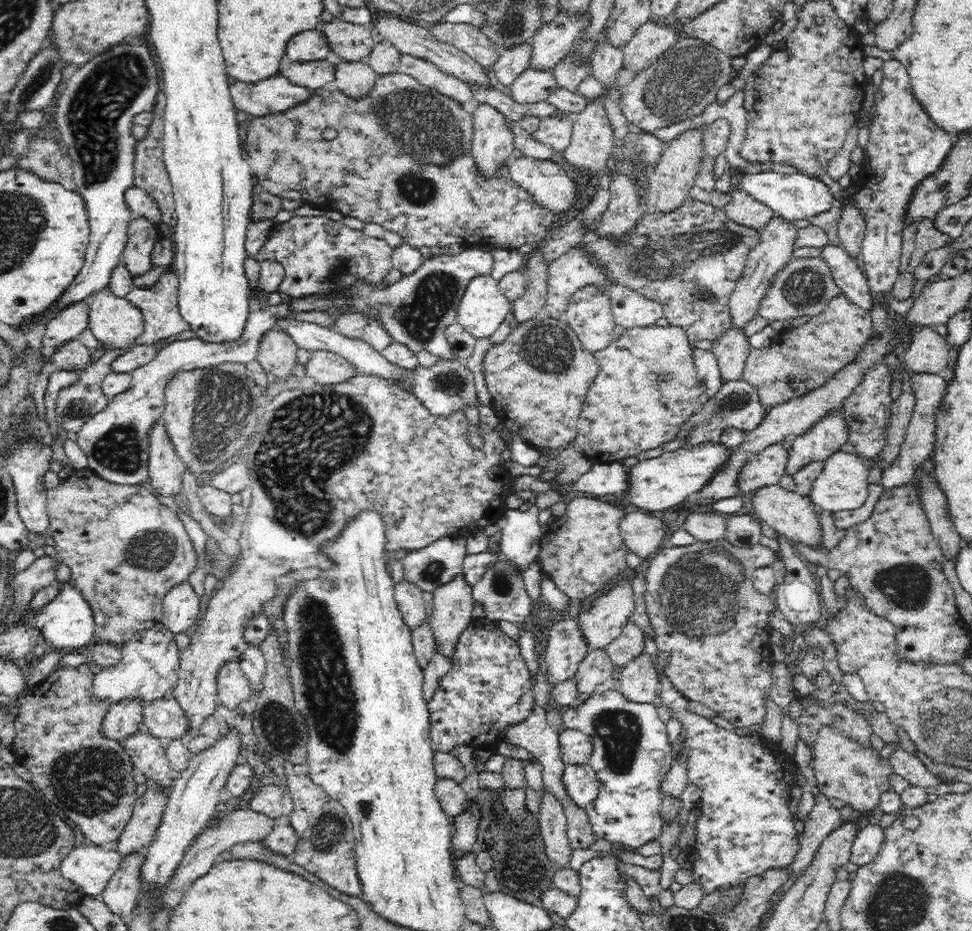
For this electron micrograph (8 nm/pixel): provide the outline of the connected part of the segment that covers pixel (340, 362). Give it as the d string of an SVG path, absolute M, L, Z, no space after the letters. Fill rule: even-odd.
M312 350L304 364L305 376L314 378L318 385L347 381L355 375L355 368L346 359L325 350Z

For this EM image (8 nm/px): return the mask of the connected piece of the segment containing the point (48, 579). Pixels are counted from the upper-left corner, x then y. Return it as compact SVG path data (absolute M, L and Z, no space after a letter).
M44 555L34 558L34 562L16 574L12 580L12 588L14 588L14 606L19 612L24 613L26 602L34 596L40 588L52 586L56 579L56 566L63 560L56 555L56 558Z

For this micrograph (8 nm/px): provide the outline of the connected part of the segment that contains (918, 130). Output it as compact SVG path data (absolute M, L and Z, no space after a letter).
M896 58L882 60L882 82L875 95L875 119L870 128L868 140L864 144L865 156L868 156L866 165L866 174L876 176L868 178L860 192L855 192L852 201L855 212L862 218L864 229L863 242L861 243L860 268L866 273L867 281L874 297L881 296L879 302L884 302L885 296L889 293L890 286L896 280L900 268L901 248L902 248L902 229L905 227L905 221L908 218L910 202L916 196L918 186L941 169L941 164L945 161L950 150L952 150L952 141L950 135L946 134L928 117L916 97L912 94L910 83L908 82L907 68Z

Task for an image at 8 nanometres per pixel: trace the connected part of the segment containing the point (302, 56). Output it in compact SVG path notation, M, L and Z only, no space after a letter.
M318 30L294 35L286 42L286 48L284 48L284 54L293 63L325 59L330 51L328 45L326 45L326 41L318 35Z

